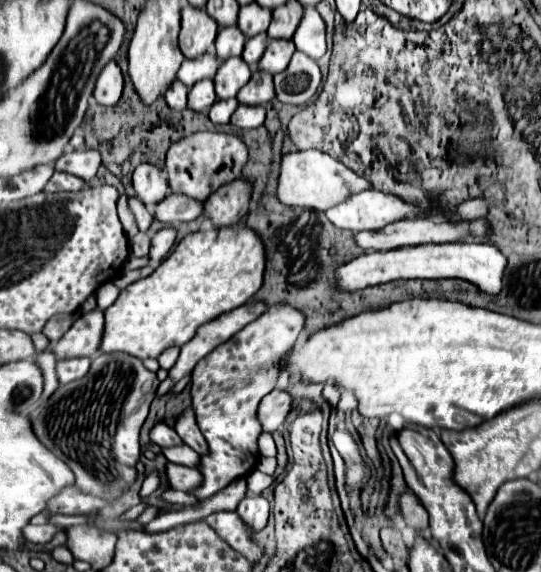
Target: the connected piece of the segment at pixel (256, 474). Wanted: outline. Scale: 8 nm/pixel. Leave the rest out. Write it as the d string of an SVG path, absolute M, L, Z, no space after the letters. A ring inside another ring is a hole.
M253 469L245 479L247 479L247 489L249 489L251 493L255 493L255 495L263 493L263 491L265 491L267 487L271 487L271 483L273 483L273 477L269 477L269 475L265 475L265 473L257 471L257 469Z

